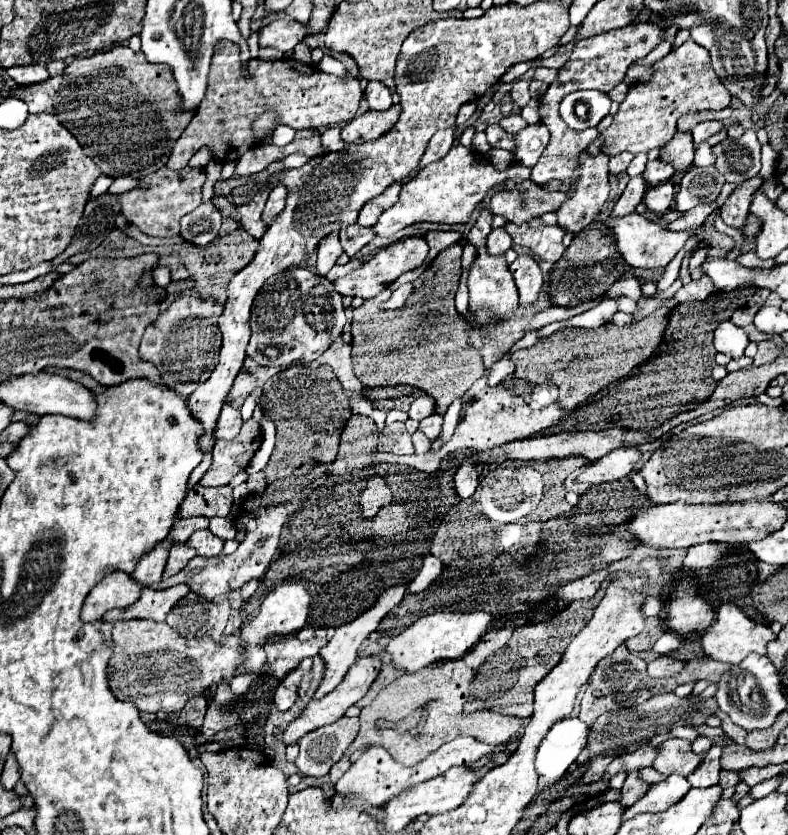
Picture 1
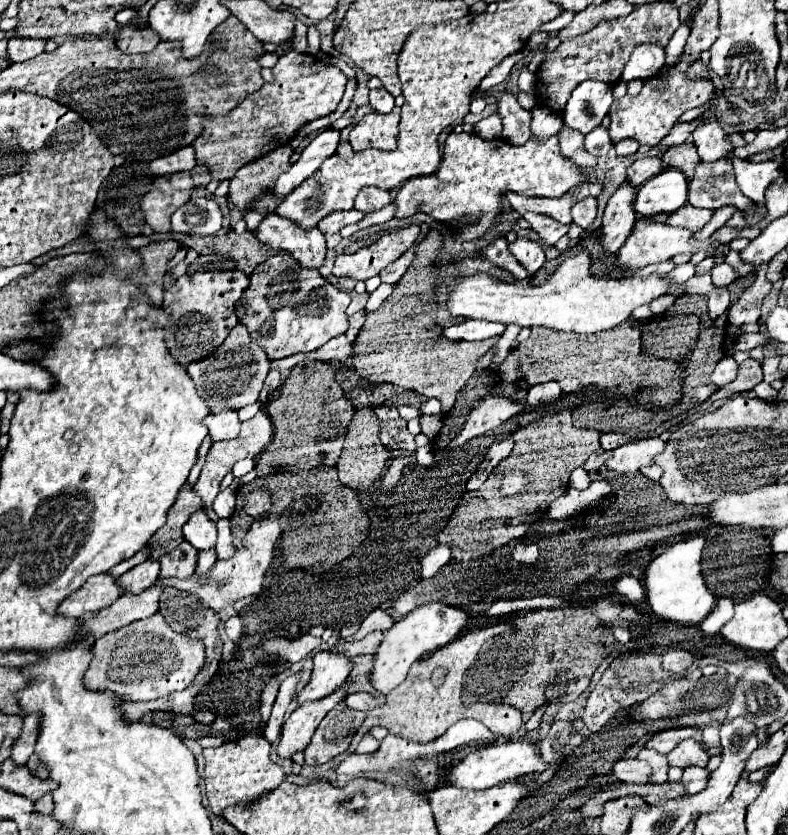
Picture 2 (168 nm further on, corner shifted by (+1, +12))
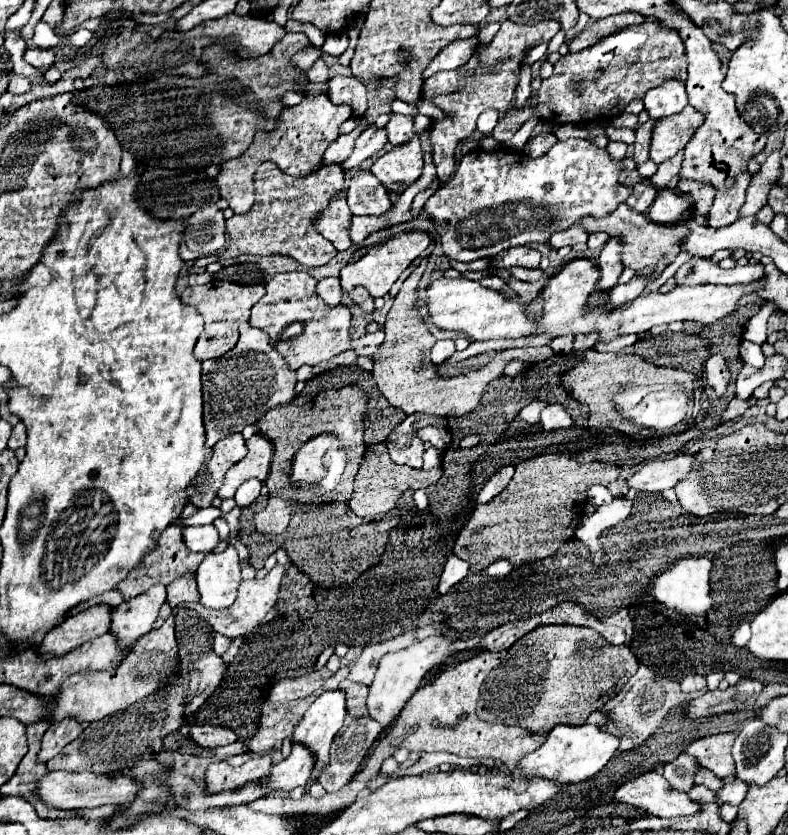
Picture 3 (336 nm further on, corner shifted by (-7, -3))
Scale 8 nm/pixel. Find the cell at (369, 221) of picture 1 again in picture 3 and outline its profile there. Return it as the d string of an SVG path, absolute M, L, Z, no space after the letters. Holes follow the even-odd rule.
M357 172L347 190L347 202L355 216L379 216L391 208L391 198L371 172Z

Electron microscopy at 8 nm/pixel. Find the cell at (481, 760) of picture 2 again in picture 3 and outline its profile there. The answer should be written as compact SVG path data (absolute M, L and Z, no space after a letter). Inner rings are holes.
M559 724L555 726L549 734L545 744L531 752L529 756L525 756L517 770L513 770L511 774L515 778L555 778L561 784L575 784L575 782L583 782L591 776L595 776L617 752L619 748L619 738L615 734L605 732L601 726L595 724L583 724L583 726L567 726L567 724Z

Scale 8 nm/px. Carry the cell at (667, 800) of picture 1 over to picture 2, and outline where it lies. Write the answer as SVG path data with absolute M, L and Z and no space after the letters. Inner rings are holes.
M685 767L683 769L683 777L681 777L681 787L687 793L697 793L707 785L709 779L709 769L701 769L701 767Z

